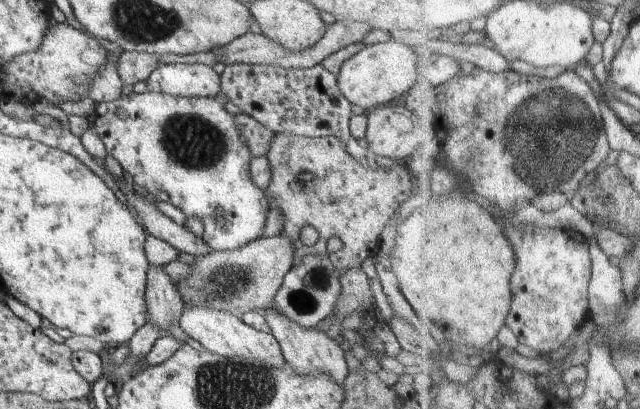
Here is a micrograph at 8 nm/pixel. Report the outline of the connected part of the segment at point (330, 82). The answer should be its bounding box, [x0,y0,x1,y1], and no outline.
[220,64,379,168]

